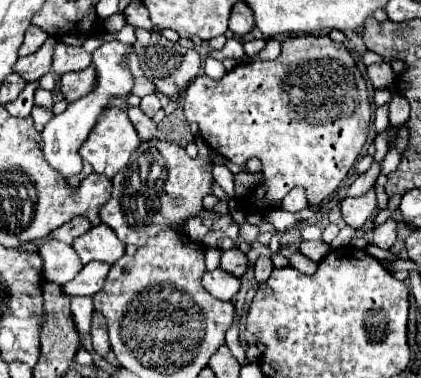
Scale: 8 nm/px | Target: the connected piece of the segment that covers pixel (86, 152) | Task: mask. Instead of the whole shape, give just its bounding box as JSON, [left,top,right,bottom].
[79,108,141,178]

